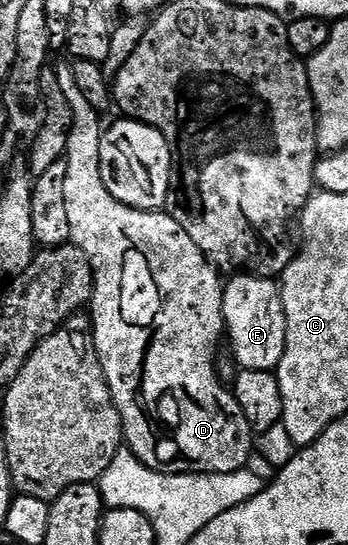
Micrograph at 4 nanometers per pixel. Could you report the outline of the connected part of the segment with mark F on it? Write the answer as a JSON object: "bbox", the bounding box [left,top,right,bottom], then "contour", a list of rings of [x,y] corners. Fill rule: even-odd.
{"bbox":[223,275,287,371],"contour":[[[235,275],[230,282],[226,282],[223,291],[223,324],[225,326],[226,336],[231,336],[231,349],[235,352],[235,357],[239,360],[237,363],[239,369],[270,369],[272,371],[278,370],[281,363],[281,355],[285,351],[285,335],[287,334],[287,320],[285,319],[285,307],[283,306],[283,295],[280,286],[276,284],[270,277],[261,277],[258,275]]]}

